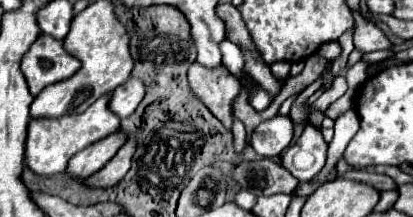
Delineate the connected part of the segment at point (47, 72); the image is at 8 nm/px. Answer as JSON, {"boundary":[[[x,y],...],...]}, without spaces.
{"boundary":[[[40,35],[22,57],[20,69],[30,93],[36,97],[46,85],[72,77],[80,69],[80,61],[64,51],[62,41],[50,35]]]}

